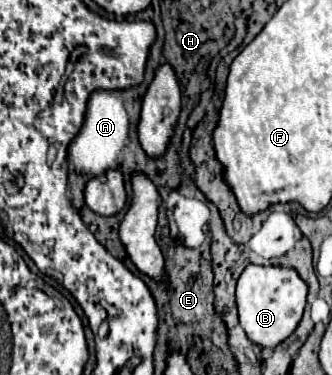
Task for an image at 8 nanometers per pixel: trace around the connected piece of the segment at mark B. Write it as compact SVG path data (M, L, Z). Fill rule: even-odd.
M247 265L237 281L239 321L247 337L267 349L285 341L299 325L307 303L307 283L291 267L281 265Z

